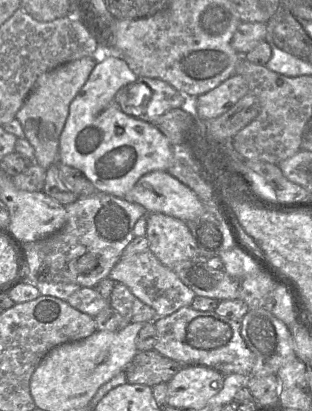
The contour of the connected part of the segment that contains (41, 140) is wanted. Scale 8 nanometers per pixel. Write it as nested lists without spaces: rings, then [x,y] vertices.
[[[86,56],[64,63],[41,74],[34,83],[27,99],[16,114],[26,139],[34,148],[34,162],[47,169],[58,161],[60,135],[69,113],[69,106],[94,69],[96,61]]]

